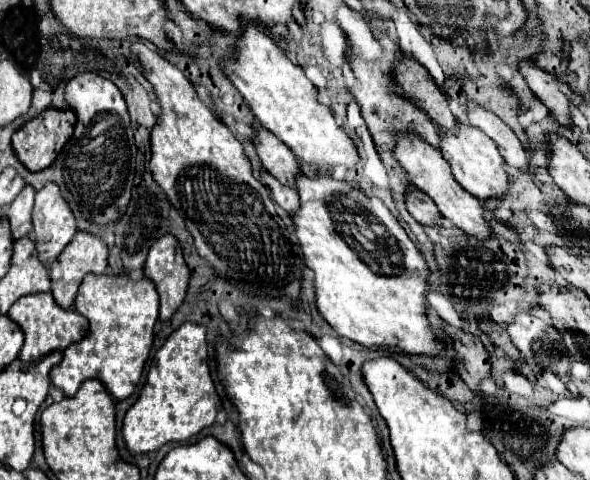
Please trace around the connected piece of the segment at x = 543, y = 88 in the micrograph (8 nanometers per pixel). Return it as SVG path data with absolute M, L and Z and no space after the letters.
M522 61L518 63L518 71L524 75L530 91L556 115L560 123L568 123L568 103L570 99L560 91L560 83L542 71L534 61Z

